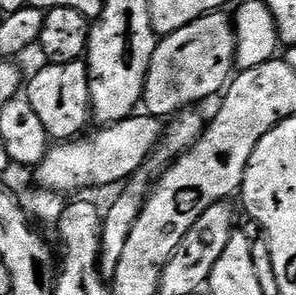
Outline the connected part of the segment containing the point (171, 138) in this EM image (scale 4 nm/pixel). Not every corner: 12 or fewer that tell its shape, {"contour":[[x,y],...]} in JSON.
{"contour":[[205,115],[170,116],[151,158],[102,212],[99,272],[117,273],[157,176],[201,138]]}

